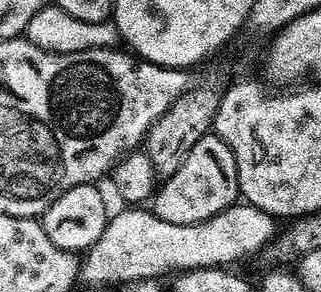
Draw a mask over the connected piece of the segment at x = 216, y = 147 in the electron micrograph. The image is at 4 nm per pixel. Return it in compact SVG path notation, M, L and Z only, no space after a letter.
M206 134L184 160L172 169L169 181L156 189L151 200L151 211L167 222L179 224L202 223L233 207L239 196L237 187L237 159L222 137Z

